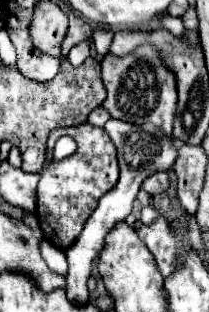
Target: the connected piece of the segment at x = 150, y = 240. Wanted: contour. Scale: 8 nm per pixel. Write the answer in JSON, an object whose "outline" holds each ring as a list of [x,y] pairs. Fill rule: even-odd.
{"outline":[[[158,217],[152,225],[142,225],[138,229],[138,237],[154,255],[162,277],[166,277],[166,273],[170,273],[170,265],[174,265],[174,241],[176,241],[174,233],[170,233],[170,223],[164,217]]]}

